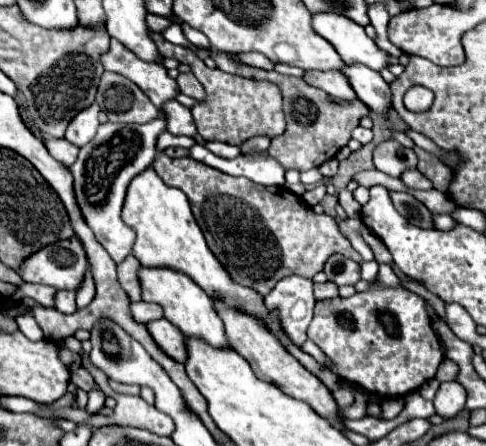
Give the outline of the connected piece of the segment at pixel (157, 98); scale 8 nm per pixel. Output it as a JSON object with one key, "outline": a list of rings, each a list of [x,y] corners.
{"outline":[[[111,39],[111,47],[101,55],[101,63],[107,71],[123,73],[127,79],[137,83],[137,87],[151,99],[151,103],[163,111],[163,105],[179,95],[179,87],[175,79],[167,75],[165,67],[157,67],[157,63],[145,63],[137,59],[131,51],[127,51],[117,39]]]}

